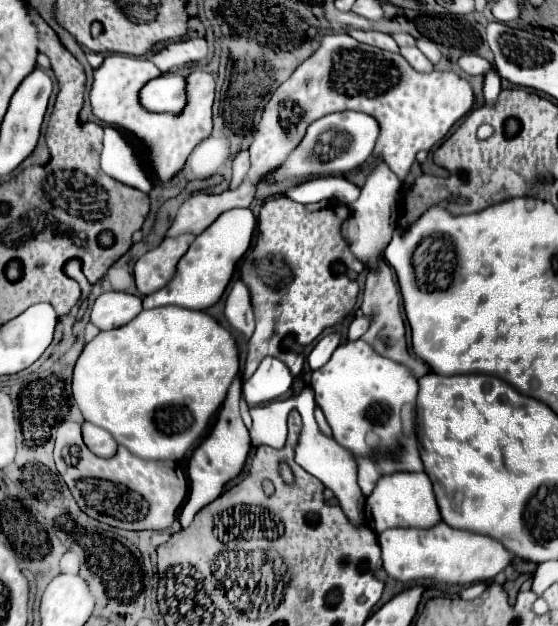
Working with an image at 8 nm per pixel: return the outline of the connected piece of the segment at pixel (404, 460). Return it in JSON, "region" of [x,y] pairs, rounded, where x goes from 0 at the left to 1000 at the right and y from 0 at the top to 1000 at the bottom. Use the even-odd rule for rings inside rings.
{"region":[[[652,543],[620,546],[599,559],[595,572],[573,591],[559,594],[556,617],[566,626],[566,645],[577,652],[602,706],[642,728],[642,776],[652,792],[663,792],[677,764],[685,764],[681,744],[663,735],[663,709],[656,706],[659,690],[688,690],[681,716],[713,719],[710,735],[688,738],[688,760],[706,754],[760,751],[749,722],[749,703],[720,693],[717,655],[724,642],[746,642],[749,629],[749,607],[724,581],[681,569]]]}

